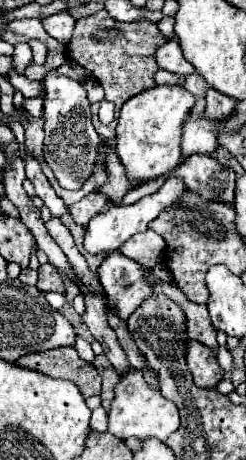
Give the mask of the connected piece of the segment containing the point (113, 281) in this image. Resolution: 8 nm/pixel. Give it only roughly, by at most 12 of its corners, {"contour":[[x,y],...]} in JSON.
{"contour":[[122,252],[108,254],[97,270],[110,304],[128,320],[152,294],[142,278],[172,280],[164,264],[142,268]]}

